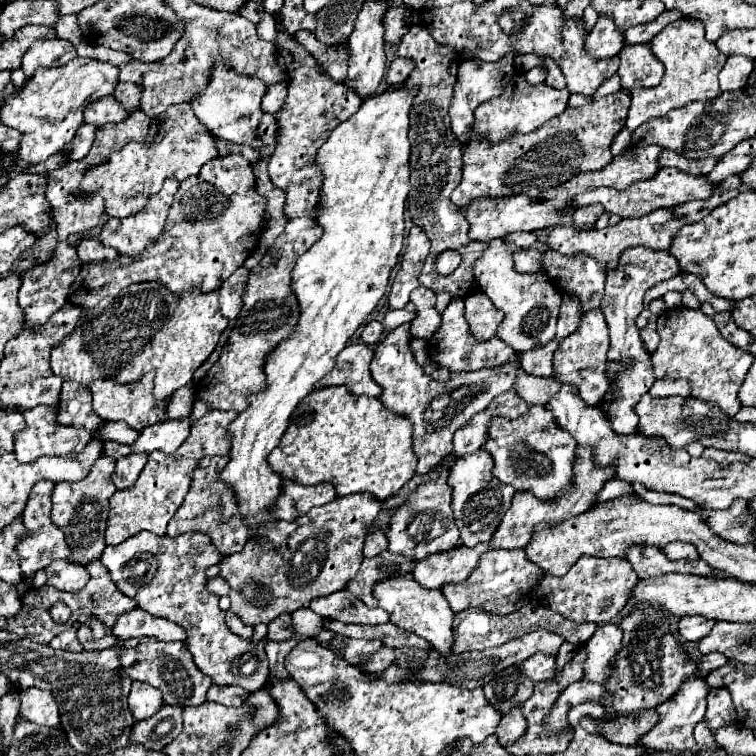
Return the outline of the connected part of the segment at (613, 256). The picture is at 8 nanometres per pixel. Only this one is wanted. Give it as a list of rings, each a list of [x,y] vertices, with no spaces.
[[[658,209],[652,211],[646,217],[638,217],[638,219],[622,219],[618,225],[614,227],[606,227],[602,231],[584,231],[584,229],[576,229],[576,227],[568,227],[568,225],[556,225],[546,239],[546,245],[554,251],[558,251],[560,255],[566,257],[576,257],[576,255],[590,255],[594,257],[598,263],[602,263],[602,267],[606,271],[612,271],[614,267],[618,267],[618,259],[620,255],[630,249],[630,247],[648,247],[652,251],[666,251],[674,239],[674,235],[680,231],[684,223],[674,219],[672,213],[668,209]]]

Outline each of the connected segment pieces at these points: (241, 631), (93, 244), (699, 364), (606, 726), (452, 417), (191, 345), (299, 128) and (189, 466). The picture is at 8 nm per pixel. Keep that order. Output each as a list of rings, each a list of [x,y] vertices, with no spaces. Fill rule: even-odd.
[[[226,611],[226,625],[228,625],[230,631],[234,631],[234,635],[238,635],[238,637],[244,637],[244,639],[252,637],[252,629],[254,629],[254,627],[244,625],[232,611]]]
[[[84,239],[78,245],[78,257],[82,263],[104,263],[104,261],[114,261],[114,249],[104,247],[100,241],[96,239]]]
[[[666,309],[658,317],[658,335],[660,345],[650,355],[656,379],[686,379],[690,383],[692,397],[718,403],[720,411],[728,419],[734,419],[742,407],[736,393],[754,361],[752,353],[746,353],[722,339],[718,327],[700,309]]]
[[[646,711],[646,715],[638,715],[638,717],[616,717],[612,721],[606,721],[606,713],[600,717],[602,725],[600,725],[600,733],[612,741],[612,743],[620,743],[620,745],[636,745],[640,741],[640,737],[644,733],[648,733],[656,721],[658,721],[658,713],[656,711]]]
[[[403,324],[398,329],[390,331],[374,349],[374,359],[370,363],[372,379],[382,387],[380,401],[386,405],[388,411],[396,415],[404,415],[412,427],[412,449],[418,457],[416,473],[428,473],[436,467],[446,455],[452,453],[452,435],[454,431],[466,427],[470,419],[484,411],[486,405],[500,393],[508,391],[514,383],[516,365],[508,363],[500,369],[490,371],[470,371],[462,375],[452,375],[450,381],[438,383],[430,379],[422,367],[414,361],[410,351],[410,324]],[[446,391],[446,397],[436,397]]]
[[[134,283],[134,285],[126,287],[126,289],[122,289],[116,297],[106,297],[106,299],[102,299],[94,309],[88,311],[88,315],[84,317],[82,325],[76,327],[76,331],[72,331],[68,337],[64,337],[64,339],[58,343],[58,347],[54,347],[54,351],[52,351],[52,371],[54,371],[54,375],[62,377],[64,381],[76,381],[76,383],[80,383],[82,387],[88,387],[94,379],[112,379],[112,381],[116,381],[116,383],[132,383],[132,381],[142,379],[142,375],[154,371],[154,399],[156,399],[156,401],[164,401],[164,399],[172,397],[176,389],[180,389],[180,387],[184,387],[186,383],[190,383],[194,371],[196,371],[196,369],[208,359],[208,355],[214,351],[214,347],[216,347],[216,343],[218,343],[218,337],[220,337],[220,333],[226,329],[226,325],[228,325],[228,319],[222,317],[220,307],[218,307],[218,291],[202,293],[200,289],[194,289],[194,291],[188,291],[188,293],[182,293],[180,297],[176,297],[176,295],[172,295],[166,287],[162,287],[160,283]]]
[[[282,19],[276,21],[274,45],[286,61],[290,87],[288,87],[288,97],[284,101],[282,111],[274,115],[278,119],[280,129],[278,129],[276,149],[270,155],[268,173],[272,183],[286,193],[286,205],[284,205],[286,219],[300,219],[300,217],[310,217],[318,203],[322,177],[314,167],[316,151],[322,147],[322,143],[328,139],[334,127],[338,127],[342,121],[350,119],[358,111],[358,107],[362,105],[362,99],[356,91],[350,91],[344,83],[334,83],[330,75],[322,71],[322,65],[318,63],[318,59],[310,57],[308,51],[302,49],[300,43],[284,31]]]
[[[210,411],[192,425],[188,439],[172,455],[152,451],[138,481],[130,489],[116,491],[110,497],[106,543],[118,545],[128,537],[136,535],[138,531],[152,531],[156,535],[166,535],[166,525],[174,517],[180,503],[184,501],[190,489],[192,471],[198,465],[198,461],[208,455],[228,455],[230,443],[226,439],[226,429],[234,421],[234,417],[236,411]]]

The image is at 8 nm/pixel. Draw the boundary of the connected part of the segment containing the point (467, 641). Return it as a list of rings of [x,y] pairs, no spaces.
[[[538,603],[526,605],[520,611],[514,611],[506,617],[500,615],[492,615],[486,613],[482,609],[466,609],[462,611],[462,617],[454,619],[454,643],[452,643],[452,653],[464,653],[464,651],[482,651],[488,647],[498,647],[510,639],[520,639],[530,631],[538,631],[538,629],[548,629],[554,631],[558,635],[562,635],[568,643],[572,645],[582,645],[586,643],[586,639],[590,639],[590,635],[594,633],[596,625],[594,623],[572,623],[568,619],[564,619],[562,615],[544,609]]]

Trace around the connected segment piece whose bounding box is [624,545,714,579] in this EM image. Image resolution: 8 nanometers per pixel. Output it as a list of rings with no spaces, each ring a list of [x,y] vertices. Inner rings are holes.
[[[632,545],[626,555],[624,555],[632,565],[634,571],[638,573],[638,577],[648,579],[648,577],[656,577],[662,573],[690,573],[690,575],[702,575],[702,577],[712,577],[714,569],[702,561],[670,561],[664,557],[662,549],[658,547],[636,547]]]

